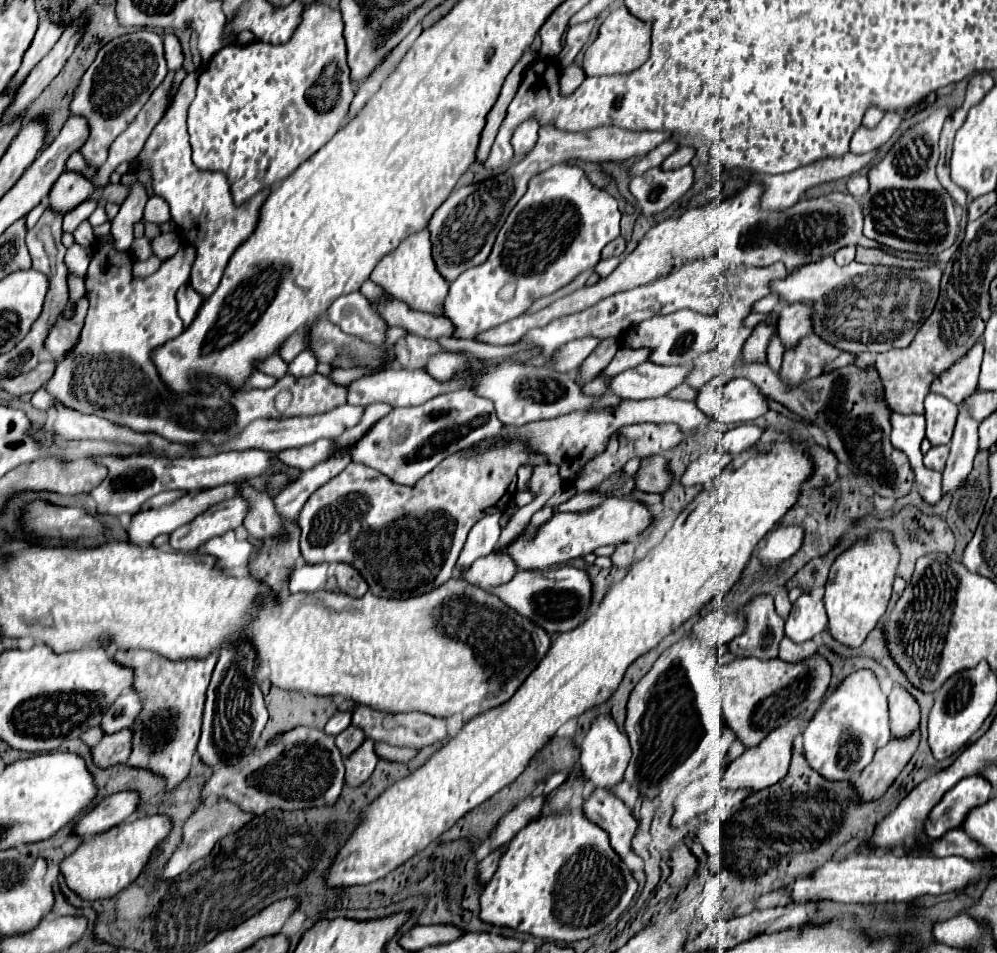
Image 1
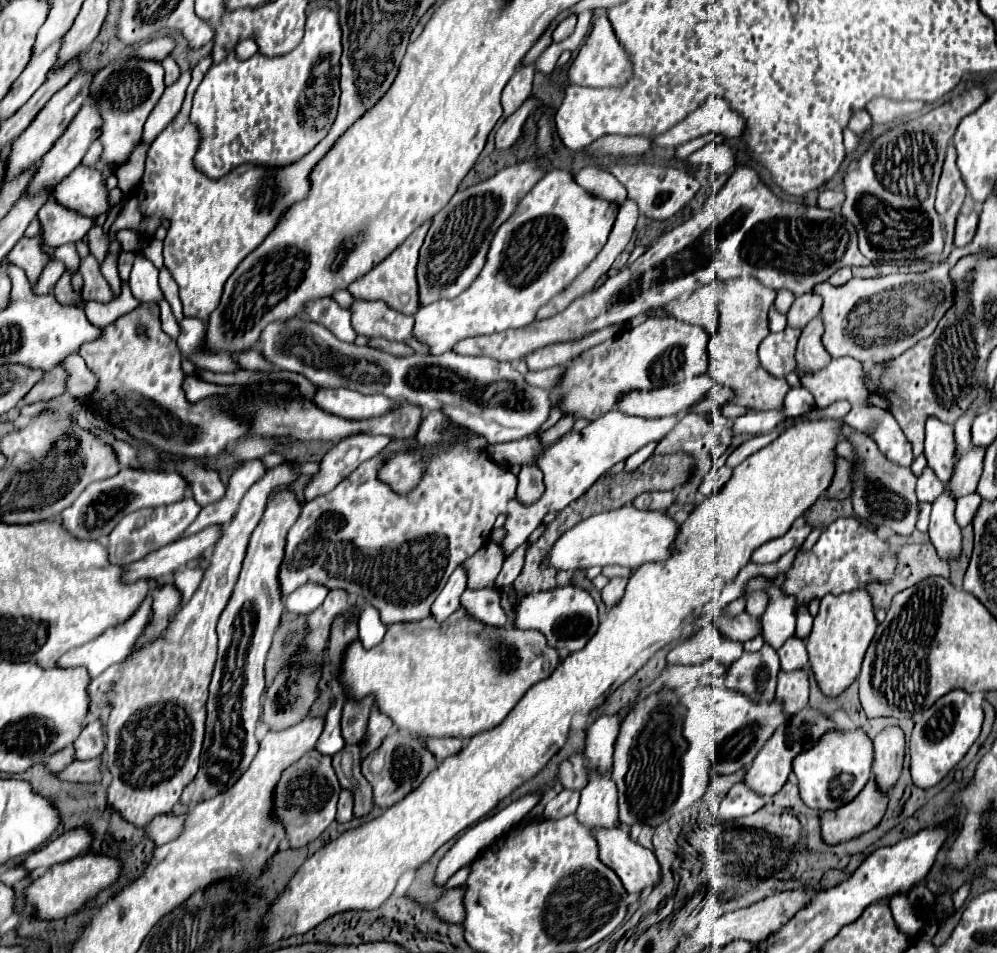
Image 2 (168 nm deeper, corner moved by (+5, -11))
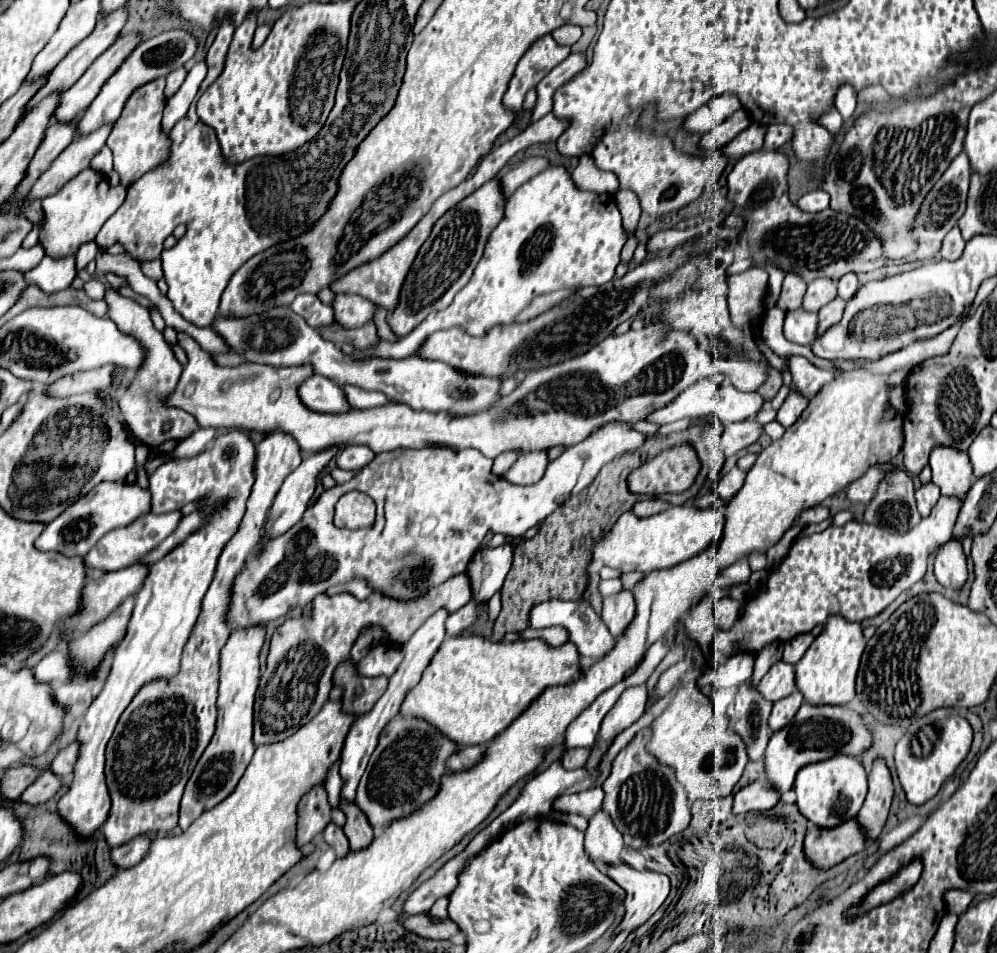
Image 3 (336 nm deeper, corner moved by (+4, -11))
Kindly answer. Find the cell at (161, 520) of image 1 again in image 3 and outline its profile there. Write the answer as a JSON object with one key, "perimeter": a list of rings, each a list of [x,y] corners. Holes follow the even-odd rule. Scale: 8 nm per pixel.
{"perimeter":[[[173,510],[173,512],[165,512],[165,514],[149,512],[145,516],[139,516],[131,524],[115,528],[113,532],[107,532],[85,556],[85,564],[89,564],[91,568],[99,568],[99,570],[119,570],[119,568],[137,564],[179,526],[181,518],[183,518],[181,510]]]}

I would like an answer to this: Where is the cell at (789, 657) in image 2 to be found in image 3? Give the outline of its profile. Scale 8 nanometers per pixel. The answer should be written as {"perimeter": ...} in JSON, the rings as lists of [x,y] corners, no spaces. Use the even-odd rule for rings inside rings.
{"perimeter":[[[785,660],[775,662],[759,682],[761,694],[771,702],[777,702],[789,696],[791,692],[795,692],[795,688],[797,688],[795,686],[795,666]]]}

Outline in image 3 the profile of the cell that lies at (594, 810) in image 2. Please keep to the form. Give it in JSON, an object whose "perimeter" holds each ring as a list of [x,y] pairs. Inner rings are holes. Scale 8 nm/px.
{"perimeter":[[[599,808],[589,818],[589,826],[585,830],[585,850],[593,862],[609,864],[619,860],[623,850],[623,836],[603,808]]]}

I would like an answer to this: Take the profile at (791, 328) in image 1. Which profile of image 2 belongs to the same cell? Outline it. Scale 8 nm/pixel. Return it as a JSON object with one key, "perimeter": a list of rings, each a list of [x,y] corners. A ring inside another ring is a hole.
{"perimeter":[[[814,292],[798,296],[788,312],[788,324],[796,328],[804,328],[814,316],[820,314],[820,308],[822,308],[822,300]]]}

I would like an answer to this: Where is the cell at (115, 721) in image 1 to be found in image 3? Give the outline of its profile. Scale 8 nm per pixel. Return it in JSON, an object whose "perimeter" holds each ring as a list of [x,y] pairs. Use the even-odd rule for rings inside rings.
{"perimeter":[[[75,740],[75,742],[71,742],[65,750],[61,750],[57,756],[55,756],[55,760],[51,762],[51,770],[57,774],[57,776],[61,776],[61,778],[67,778],[69,774],[73,774],[73,766],[75,766],[75,762],[77,762],[77,758],[79,758],[79,748],[81,748],[81,744]]]}

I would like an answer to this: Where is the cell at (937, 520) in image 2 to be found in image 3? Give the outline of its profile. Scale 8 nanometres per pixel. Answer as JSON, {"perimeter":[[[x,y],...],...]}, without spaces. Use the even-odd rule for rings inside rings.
{"perimeter":[[[951,538],[937,548],[935,554],[935,576],[943,586],[961,588],[967,580],[967,566],[965,566],[965,552],[961,540]]]}

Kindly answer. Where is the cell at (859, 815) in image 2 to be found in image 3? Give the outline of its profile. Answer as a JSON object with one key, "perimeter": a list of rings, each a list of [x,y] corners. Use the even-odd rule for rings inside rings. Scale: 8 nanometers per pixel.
{"perimeter":[[[851,818],[835,828],[819,828],[809,824],[805,836],[805,854],[817,868],[831,868],[851,854],[861,852],[865,846],[865,828],[857,818]]]}

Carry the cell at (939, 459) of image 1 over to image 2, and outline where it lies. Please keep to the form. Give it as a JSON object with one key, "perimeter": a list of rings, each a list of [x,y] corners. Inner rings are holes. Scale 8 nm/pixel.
{"perimeter":[[[926,468],[922,472],[922,476],[918,478],[918,486],[916,486],[918,500],[932,504],[932,500],[936,500],[936,496],[940,496],[940,492],[944,492],[944,484],[938,480],[936,474],[932,474],[930,468]]]}

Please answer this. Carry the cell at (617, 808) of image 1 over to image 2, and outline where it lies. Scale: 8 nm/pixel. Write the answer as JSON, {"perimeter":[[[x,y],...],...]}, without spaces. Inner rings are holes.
{"perimeter":[[[616,828],[616,830],[594,830],[600,848],[600,860],[612,868],[624,888],[628,892],[640,894],[646,888],[654,888],[660,882],[660,864],[656,856],[630,840],[630,836]]]}

